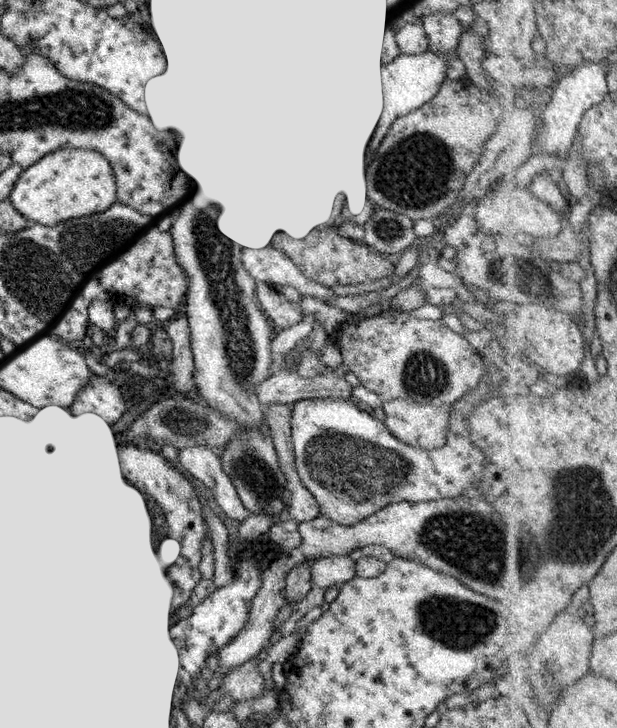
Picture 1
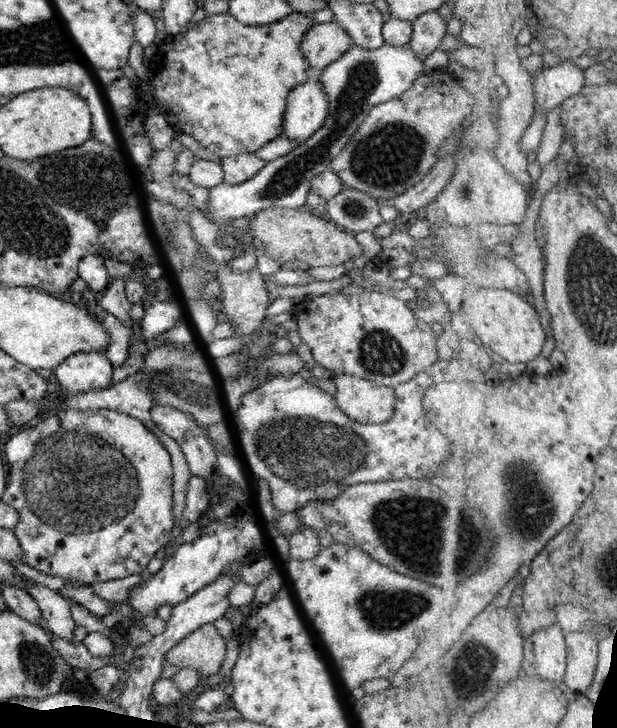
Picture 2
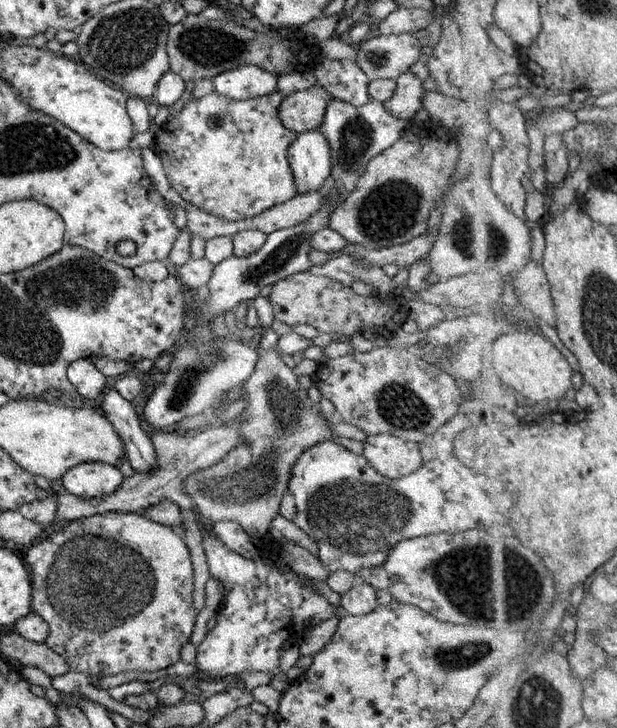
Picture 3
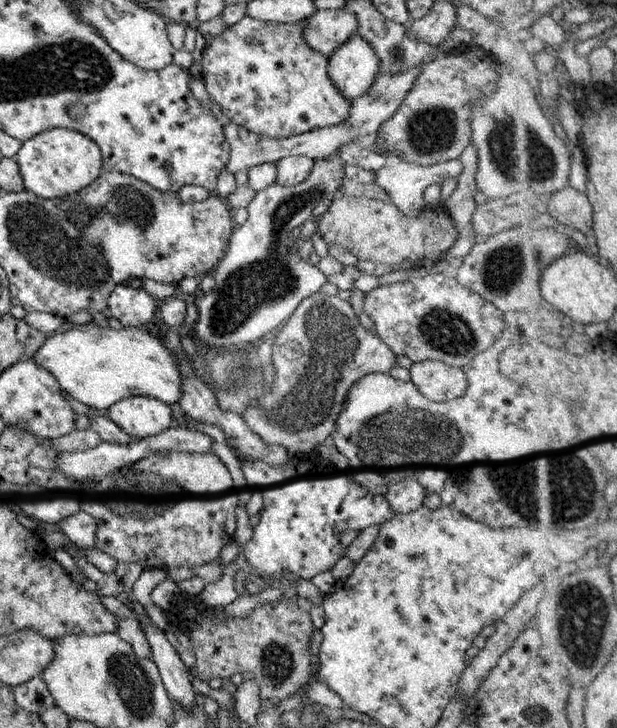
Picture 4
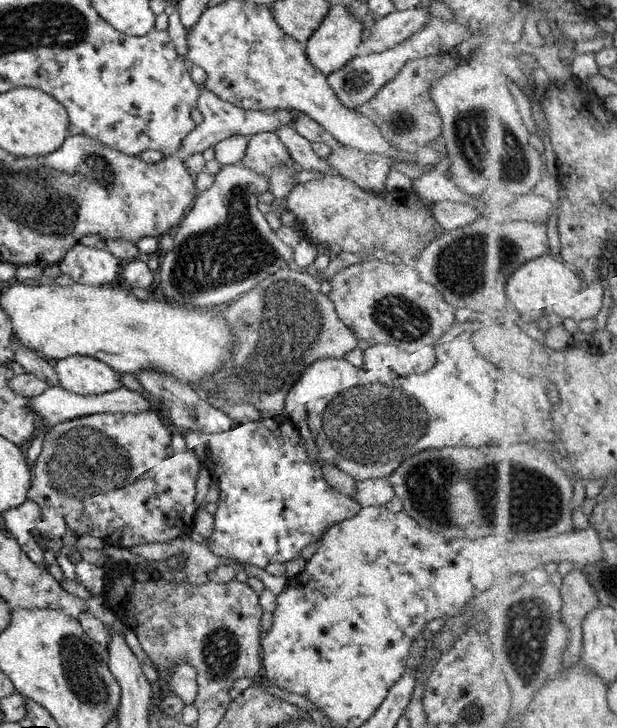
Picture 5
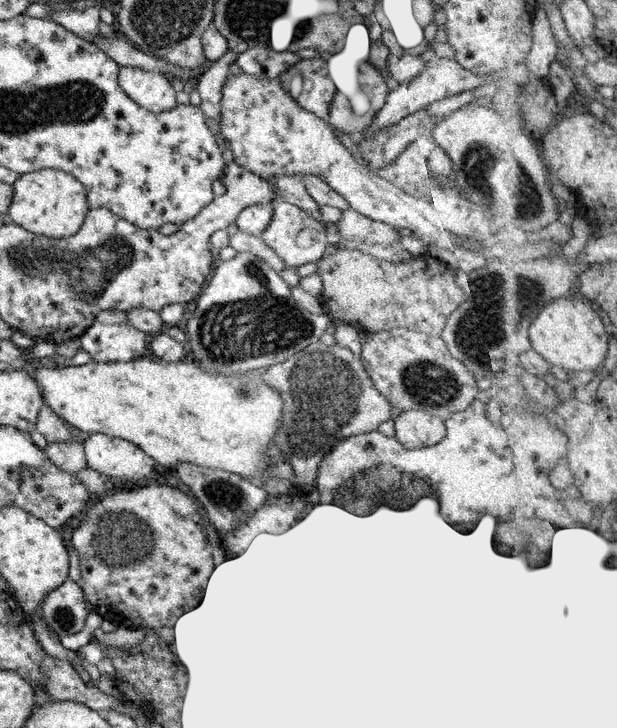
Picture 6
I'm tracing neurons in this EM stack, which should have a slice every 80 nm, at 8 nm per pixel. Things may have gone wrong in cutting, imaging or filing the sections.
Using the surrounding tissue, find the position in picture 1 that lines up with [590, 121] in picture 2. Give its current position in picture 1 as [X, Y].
[616, 129]

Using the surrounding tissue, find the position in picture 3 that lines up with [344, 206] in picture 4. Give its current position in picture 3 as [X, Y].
[301, 280]

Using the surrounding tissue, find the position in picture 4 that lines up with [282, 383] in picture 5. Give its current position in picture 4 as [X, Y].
[333, 407]

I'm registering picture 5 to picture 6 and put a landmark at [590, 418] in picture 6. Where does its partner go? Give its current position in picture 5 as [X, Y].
[587, 369]

